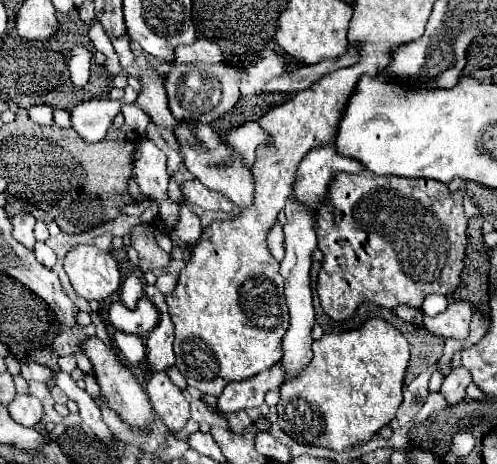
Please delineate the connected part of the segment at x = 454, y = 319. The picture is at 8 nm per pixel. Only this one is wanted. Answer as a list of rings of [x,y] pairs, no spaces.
[[[454,301],[448,305],[444,313],[438,313],[434,317],[424,315],[424,327],[442,337],[466,339],[470,331],[470,319],[472,305],[468,301]]]

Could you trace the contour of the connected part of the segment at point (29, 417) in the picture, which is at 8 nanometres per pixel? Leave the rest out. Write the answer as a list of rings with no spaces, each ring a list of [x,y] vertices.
[[[16,395],[16,399],[8,405],[8,411],[12,419],[24,427],[36,427],[44,417],[42,403],[32,395]]]

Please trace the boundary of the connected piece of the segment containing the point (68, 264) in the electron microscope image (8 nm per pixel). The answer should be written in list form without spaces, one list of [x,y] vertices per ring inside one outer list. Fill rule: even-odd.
[[[78,245],[64,257],[64,269],[78,295],[104,301],[120,291],[122,279],[114,257],[92,245]]]

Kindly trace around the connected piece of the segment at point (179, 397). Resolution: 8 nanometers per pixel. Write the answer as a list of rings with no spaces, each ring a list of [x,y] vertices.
[[[154,373],[146,385],[146,393],[150,395],[154,411],[172,433],[184,429],[190,419],[190,405],[166,373]]]

